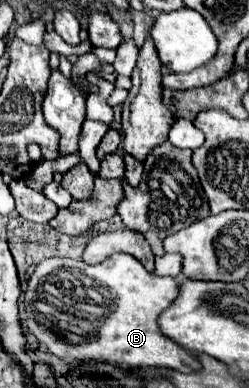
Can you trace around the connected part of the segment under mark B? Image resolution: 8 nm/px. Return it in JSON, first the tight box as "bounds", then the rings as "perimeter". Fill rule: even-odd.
{"bounds":[24,254,198,370],"perimeter":[[[110,254],[100,264],[46,258],[30,276],[24,312],[30,334],[58,358],[96,358],[130,368],[198,370],[194,354],[166,338],[156,318],[178,296],[178,282],[156,276],[130,254]]]}

